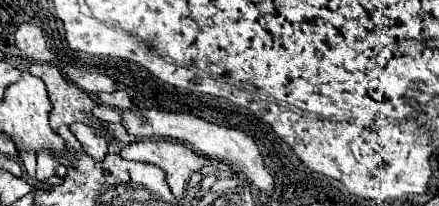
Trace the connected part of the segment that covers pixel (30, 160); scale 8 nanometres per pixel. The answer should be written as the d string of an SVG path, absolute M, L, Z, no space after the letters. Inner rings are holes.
M22 150L22 154L20 154L20 158L22 158L22 166L26 168L26 174L28 174L28 182L30 184L34 184L34 188L38 188L38 180L36 180L36 154L30 150L30 152L26 152L26 150Z

